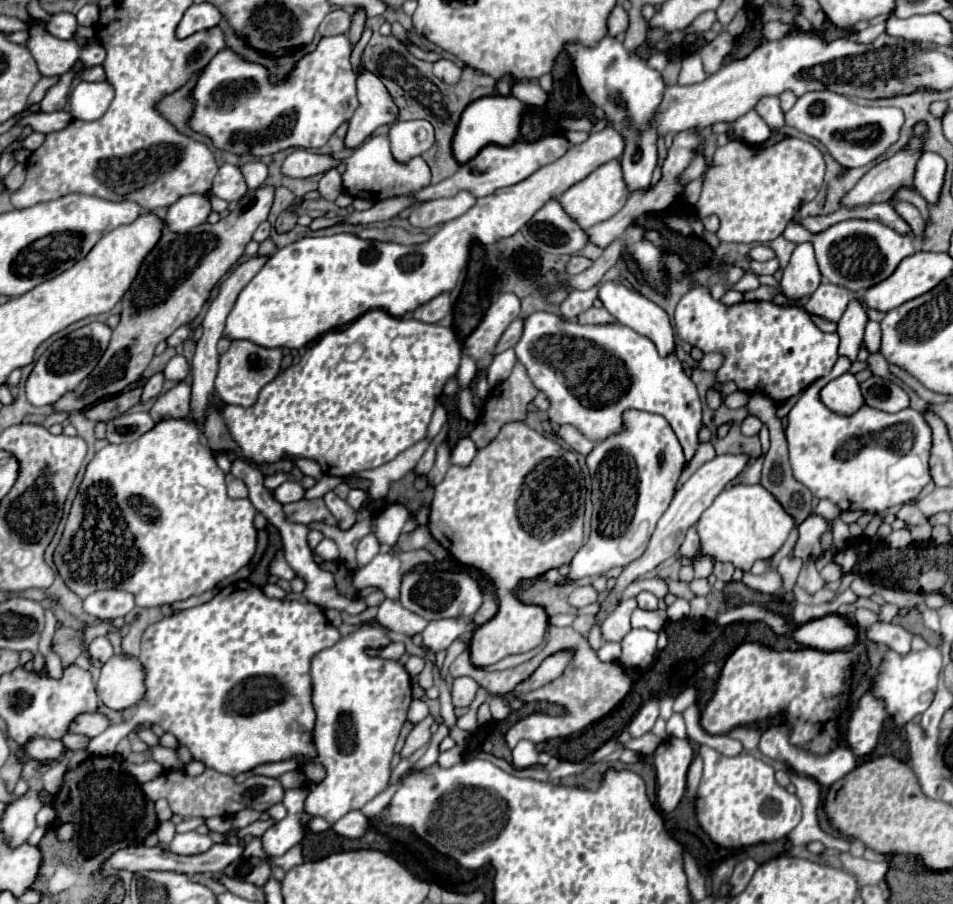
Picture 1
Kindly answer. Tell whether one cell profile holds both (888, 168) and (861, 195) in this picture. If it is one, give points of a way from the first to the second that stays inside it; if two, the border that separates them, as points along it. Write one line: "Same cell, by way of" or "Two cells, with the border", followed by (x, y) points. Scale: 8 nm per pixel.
Same cell, by way of (874, 184)

